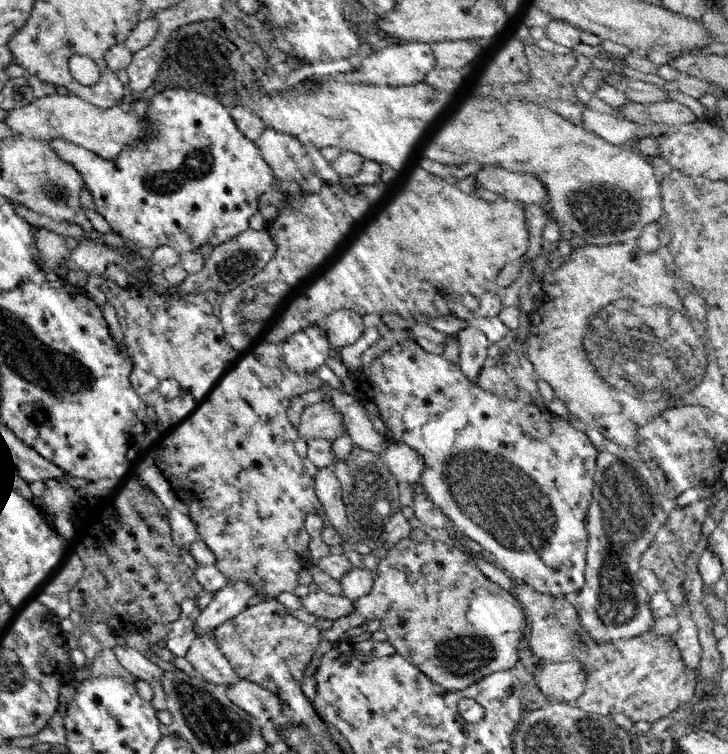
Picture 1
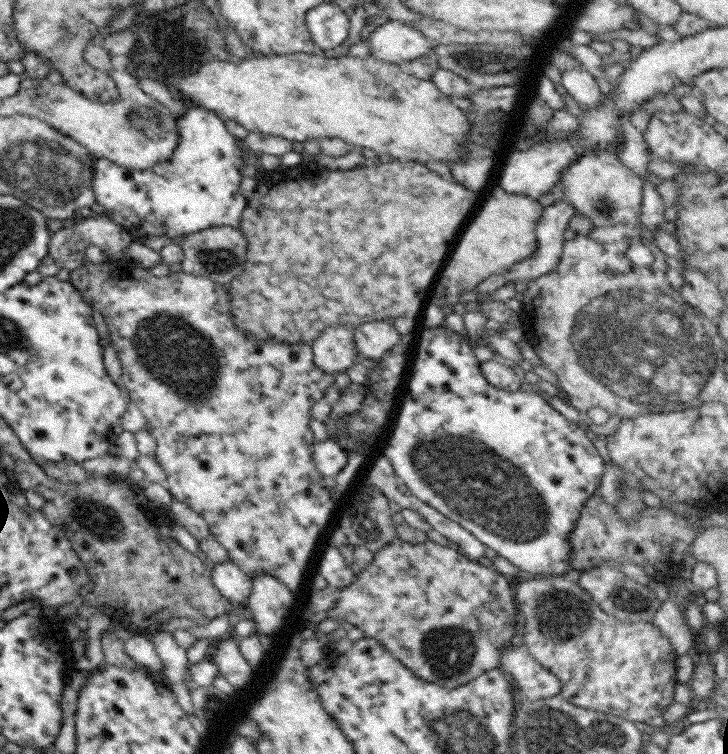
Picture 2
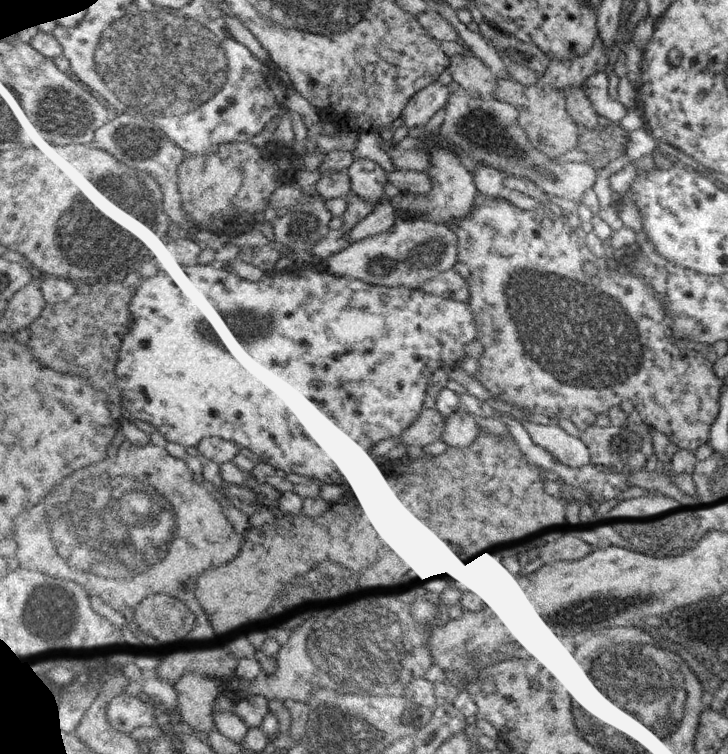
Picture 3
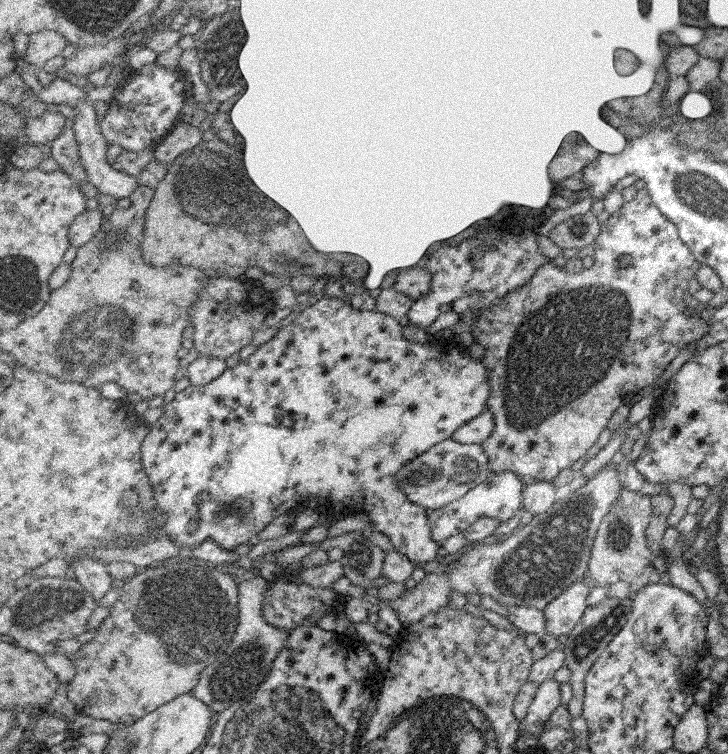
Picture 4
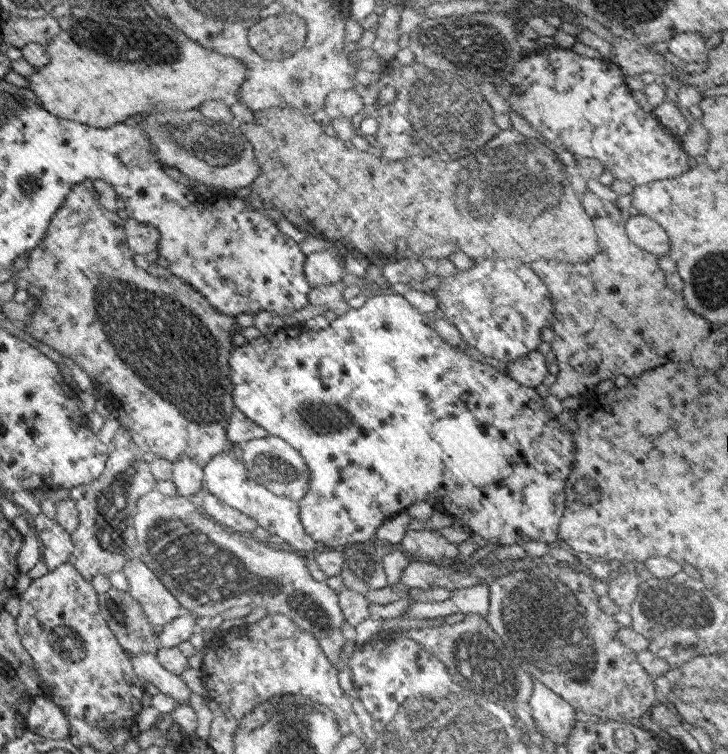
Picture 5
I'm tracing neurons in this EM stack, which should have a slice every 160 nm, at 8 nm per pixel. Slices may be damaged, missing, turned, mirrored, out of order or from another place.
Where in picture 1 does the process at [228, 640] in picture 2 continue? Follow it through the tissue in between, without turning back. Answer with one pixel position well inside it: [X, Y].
[201, 654]

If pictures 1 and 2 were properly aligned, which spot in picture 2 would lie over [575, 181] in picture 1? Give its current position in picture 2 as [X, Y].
[565, 179]

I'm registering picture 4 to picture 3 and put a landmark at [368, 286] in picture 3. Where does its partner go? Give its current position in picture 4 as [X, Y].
[388, 461]

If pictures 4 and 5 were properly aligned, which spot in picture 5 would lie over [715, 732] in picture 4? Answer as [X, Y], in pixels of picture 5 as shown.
[12, 732]

